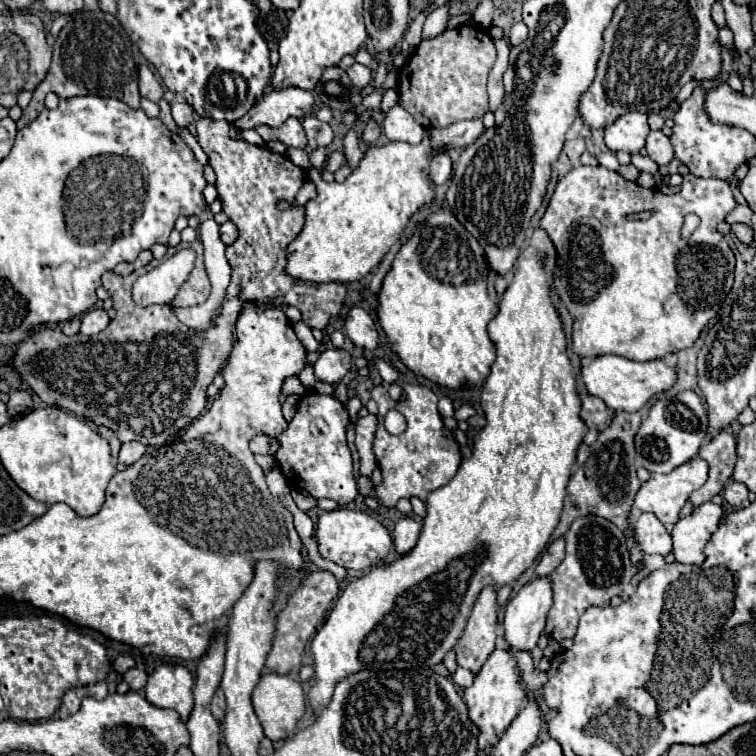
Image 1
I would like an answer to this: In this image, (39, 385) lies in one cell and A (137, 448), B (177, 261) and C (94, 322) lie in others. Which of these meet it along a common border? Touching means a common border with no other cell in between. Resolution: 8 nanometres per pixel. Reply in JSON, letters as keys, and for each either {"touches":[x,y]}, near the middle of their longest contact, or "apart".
{"A":{"touches":[136,440]},"B":{"touches":[178,289]},"C":{"touches":[95,334]}}

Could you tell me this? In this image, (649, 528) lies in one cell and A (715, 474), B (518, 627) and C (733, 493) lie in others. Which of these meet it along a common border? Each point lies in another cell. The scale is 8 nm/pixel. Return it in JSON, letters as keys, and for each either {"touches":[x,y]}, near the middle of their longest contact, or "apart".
{"A":"apart","B":"apart","C":"apart"}

